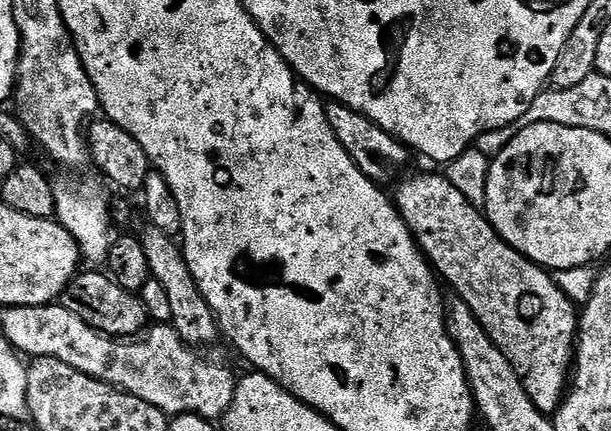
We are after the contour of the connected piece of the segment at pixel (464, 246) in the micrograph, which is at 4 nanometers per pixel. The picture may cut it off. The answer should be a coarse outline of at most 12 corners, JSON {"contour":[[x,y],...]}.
{"contour":[[444,173],[395,205],[444,285],[556,414],[578,307]]}

